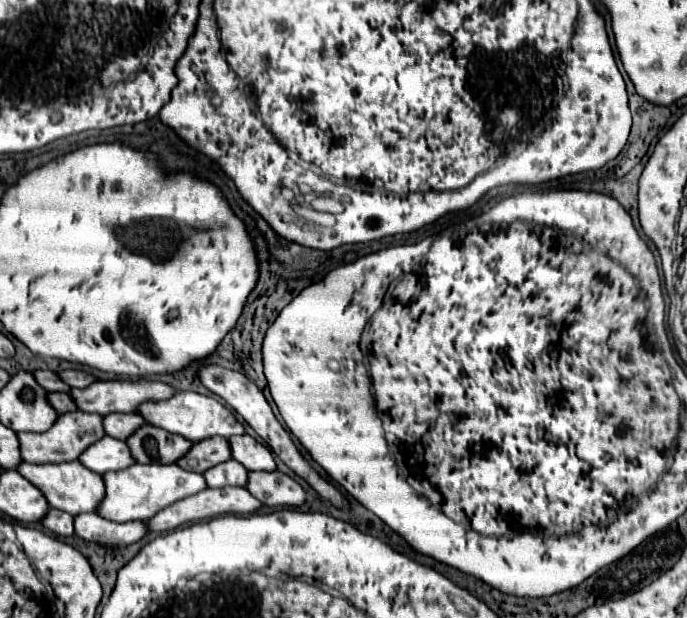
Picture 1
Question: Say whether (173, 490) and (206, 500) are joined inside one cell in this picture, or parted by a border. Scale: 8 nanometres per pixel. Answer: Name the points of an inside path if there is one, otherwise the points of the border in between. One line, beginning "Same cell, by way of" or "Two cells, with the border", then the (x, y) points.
Two cells, with the border (145, 521), (152, 519), (154, 514), (167, 508), (170, 504), (198, 494), (198, 492), (205, 490), (207, 487)

